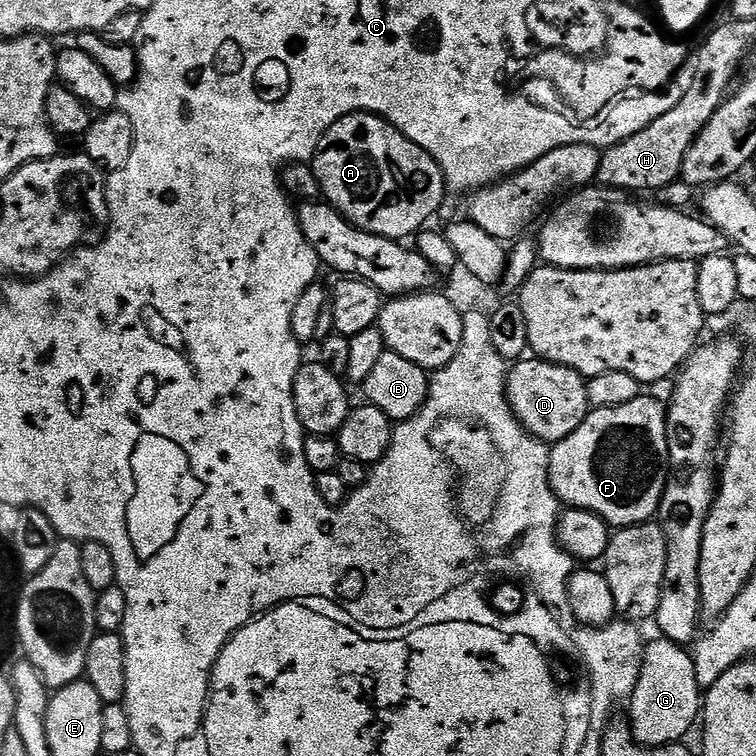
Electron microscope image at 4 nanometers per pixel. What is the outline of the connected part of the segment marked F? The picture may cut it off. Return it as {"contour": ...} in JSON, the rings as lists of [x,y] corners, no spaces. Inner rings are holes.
{"contour":[[[642,394],[622,406],[598,408],[564,440],[555,441],[548,454],[548,477],[556,499],[568,508],[581,508],[602,517],[609,529],[649,523],[659,513],[668,481],[668,414],[665,401]]]}

